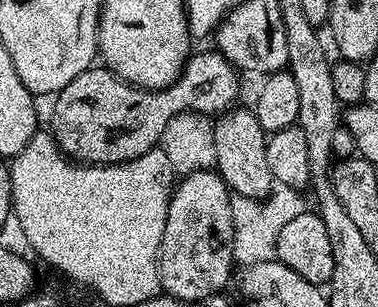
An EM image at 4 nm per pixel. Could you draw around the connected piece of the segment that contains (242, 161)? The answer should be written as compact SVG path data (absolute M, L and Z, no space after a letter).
M232 109L214 120L213 139L216 141L216 161L220 178L232 192L250 199L265 199L271 194L273 180L267 156L268 132L261 129L254 110Z

